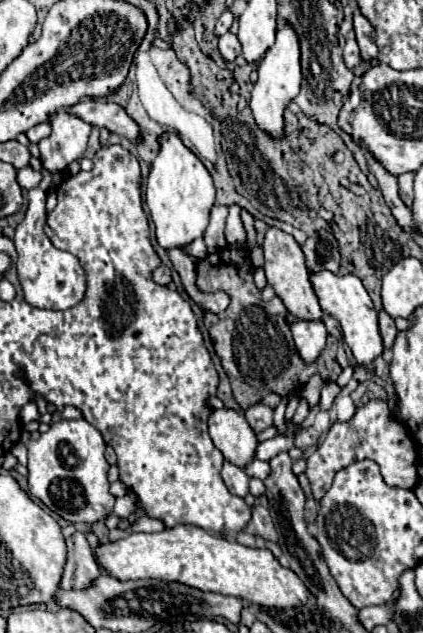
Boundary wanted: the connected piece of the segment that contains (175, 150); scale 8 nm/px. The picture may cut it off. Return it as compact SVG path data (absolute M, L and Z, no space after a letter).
M163 132L159 136L159 154L151 164L145 202L151 212L151 220L155 222L155 234L163 248L183 248L191 244L195 238L203 236L209 212L215 202L215 186L213 178L203 166L203 162L181 142L181 138L173 132Z

